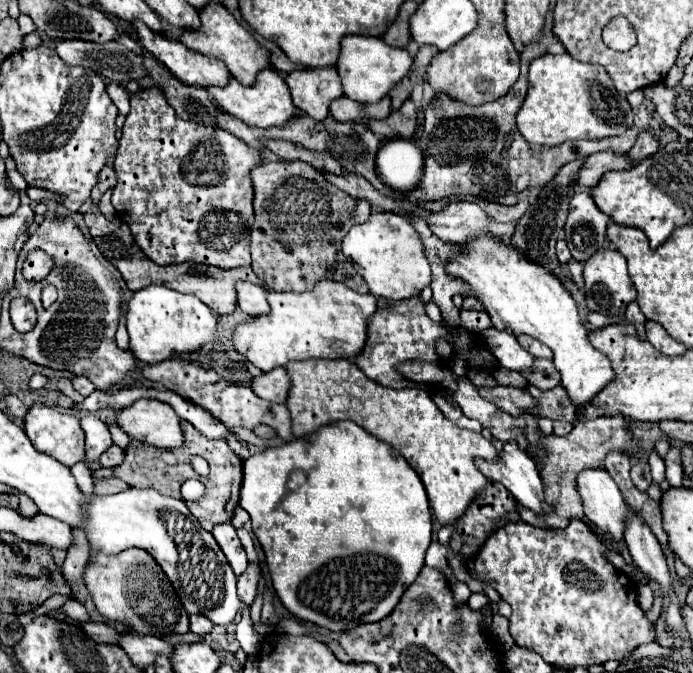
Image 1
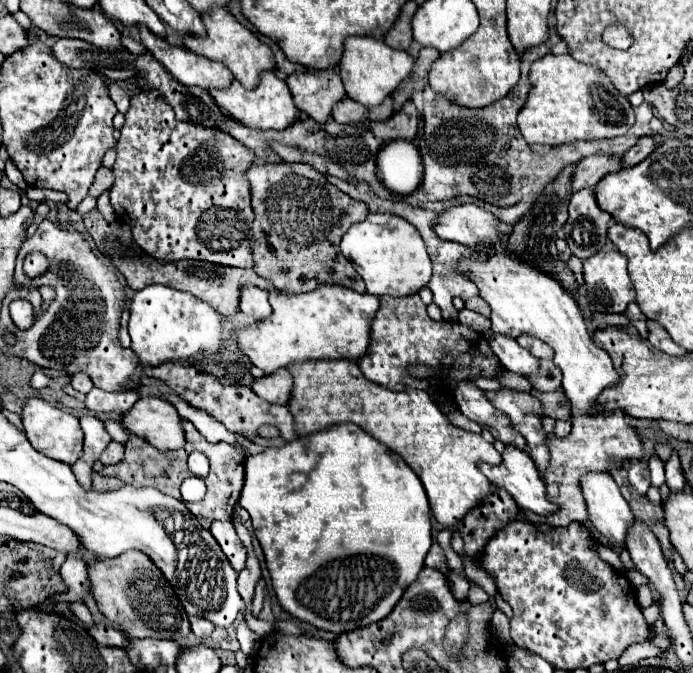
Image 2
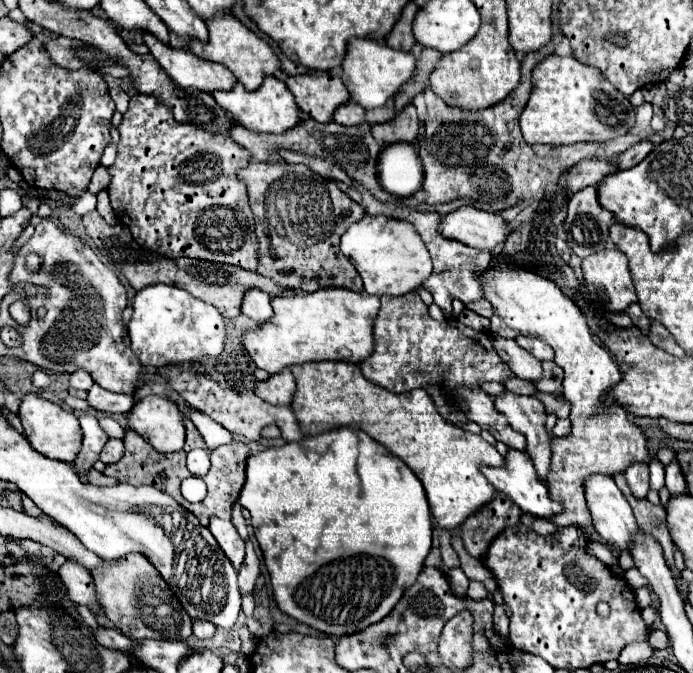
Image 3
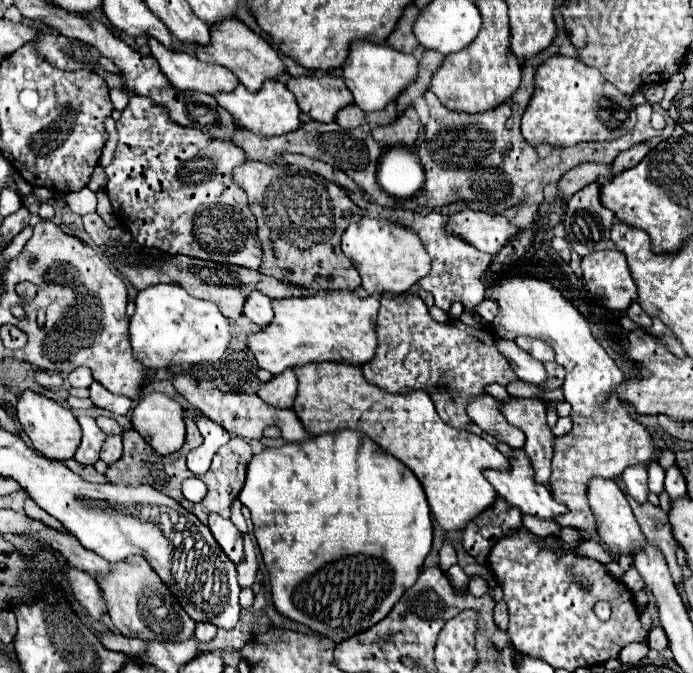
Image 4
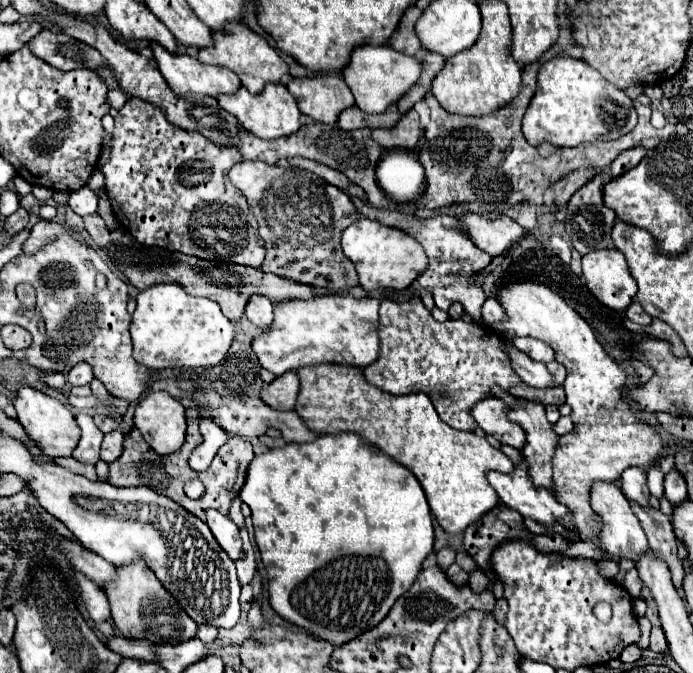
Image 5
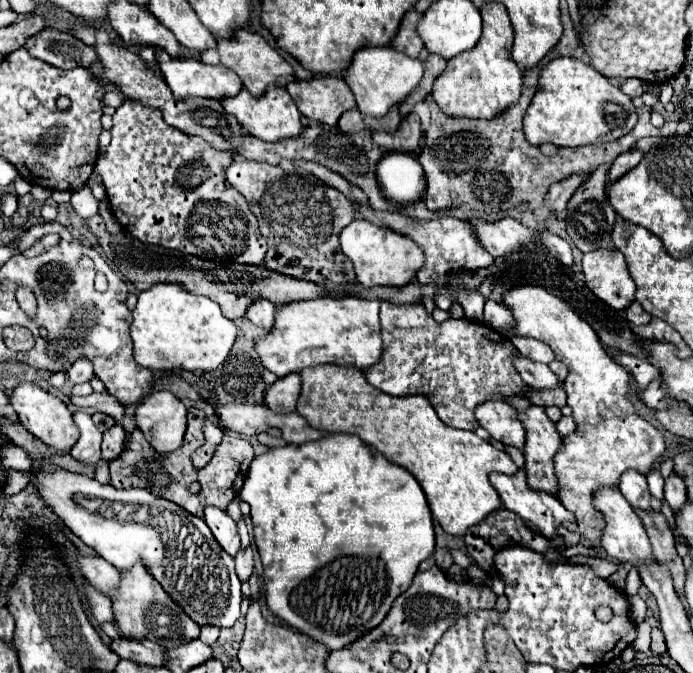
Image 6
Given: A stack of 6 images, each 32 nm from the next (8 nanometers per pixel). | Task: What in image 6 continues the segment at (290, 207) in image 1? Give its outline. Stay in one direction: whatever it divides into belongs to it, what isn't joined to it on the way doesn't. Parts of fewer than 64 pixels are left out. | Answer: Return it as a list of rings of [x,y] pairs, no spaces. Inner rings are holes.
[[[236,160],[226,178],[248,200],[252,214],[258,218],[260,234],[268,242],[264,268],[320,284],[328,292],[356,282],[352,262],[342,254],[338,242],[342,228],[356,218],[354,204],[342,192],[304,170],[286,172],[280,166],[248,160]]]

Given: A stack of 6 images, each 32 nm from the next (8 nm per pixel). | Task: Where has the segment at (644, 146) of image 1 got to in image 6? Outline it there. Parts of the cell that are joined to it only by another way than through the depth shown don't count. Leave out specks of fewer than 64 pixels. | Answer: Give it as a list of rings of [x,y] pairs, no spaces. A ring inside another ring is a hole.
[[[628,150],[628,152],[620,154],[620,156],[612,162],[612,166],[610,166],[610,172],[608,172],[610,182],[618,180],[618,178],[624,176],[628,170],[632,170],[632,168],[642,160],[642,156],[644,156],[644,152],[640,152],[640,150]]]

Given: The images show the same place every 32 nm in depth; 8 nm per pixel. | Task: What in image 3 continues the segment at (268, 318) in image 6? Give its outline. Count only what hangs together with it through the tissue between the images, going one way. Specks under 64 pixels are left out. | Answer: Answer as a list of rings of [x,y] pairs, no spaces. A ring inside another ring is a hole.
[[[250,288],[244,292],[242,300],[242,312],[262,324],[272,316],[272,306],[270,306],[270,296],[258,288]]]

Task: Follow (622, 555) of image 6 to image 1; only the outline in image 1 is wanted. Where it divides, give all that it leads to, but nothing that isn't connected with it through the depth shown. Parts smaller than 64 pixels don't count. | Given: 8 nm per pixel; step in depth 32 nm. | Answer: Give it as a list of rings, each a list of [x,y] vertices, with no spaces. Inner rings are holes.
[[[584,468],[576,478],[576,490],[582,500],[584,516],[610,540],[624,538],[624,520],[628,506],[604,468]]]

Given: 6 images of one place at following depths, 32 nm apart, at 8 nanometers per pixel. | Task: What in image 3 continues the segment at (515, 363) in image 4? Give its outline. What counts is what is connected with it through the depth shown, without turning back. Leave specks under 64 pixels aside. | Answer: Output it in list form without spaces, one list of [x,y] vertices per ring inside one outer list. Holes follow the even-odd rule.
[[[492,336],[492,344],[498,352],[498,356],[504,360],[504,364],[520,378],[524,380],[538,380],[542,378],[542,364],[532,354],[528,354],[524,348],[516,344],[516,340],[506,340],[502,336]]]

